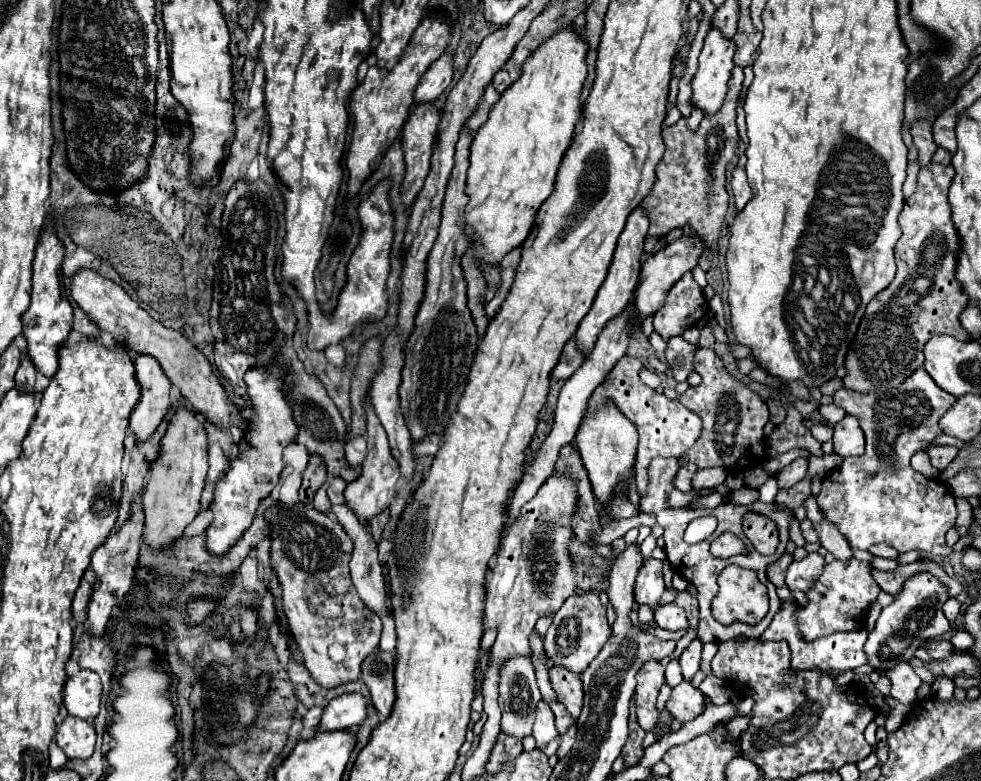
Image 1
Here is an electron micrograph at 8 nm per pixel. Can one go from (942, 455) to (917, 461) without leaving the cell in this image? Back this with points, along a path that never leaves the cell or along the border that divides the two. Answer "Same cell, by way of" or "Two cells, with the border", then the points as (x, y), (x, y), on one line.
Two cells, with the border (925, 450), (928, 453), (928, 456), (930, 457), (932, 466), (936, 468), (936, 470), (939, 470), (941, 472)

